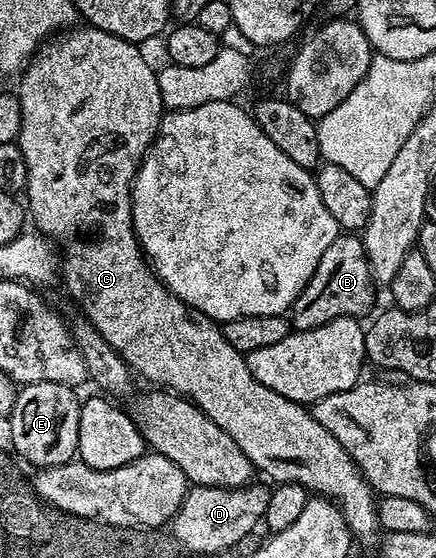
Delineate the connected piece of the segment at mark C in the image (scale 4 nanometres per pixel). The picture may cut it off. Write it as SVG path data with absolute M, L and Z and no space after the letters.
M85 24L84 29L80 28L69 28L41 45L30 64L23 70L22 76L19 78L19 80L21 79L20 89L18 88L18 96L22 103L22 131L18 138L18 144L26 159L26 171L28 172L26 209L31 220L32 217L36 220L35 228L56 243L72 241L79 233L96 232L100 236L100 242L97 245L70 246L68 258L65 261L63 258L62 281L64 277L64 285L68 288L69 295L80 304L79 312L88 318L91 325L98 327L98 335L102 335L102 339L106 339L106 343L110 343L110 347L114 351L118 351L118 355L127 363L133 374L140 376L141 373L146 380L153 381L156 384L153 386L167 387L173 394L197 405L210 420L218 423L218 427L222 427L222 431L226 431L226 435L230 435L230 439L234 439L234 443L238 443L238 447L242 447L242 455L246 455L246 459L250 459L253 470L257 474L265 473L269 477L267 480L272 483L301 485L313 494L331 501L343 513L344 522L347 523L353 538L374 536L376 529L381 528L378 497L372 486L360 473L359 467L352 461L346 447L342 447L342 443L338 443L338 439L334 439L334 435L330 435L330 431L326 431L326 427L322 427L322 423L318 423L318 419L314 419L311 412L301 402L291 401L286 395L278 395L278 391L270 391L270 387L262 387L262 383L258 383L258 379L254 379L254 375L250 375L247 356L234 351L234 347L230 347L230 343L226 343L223 328L206 315L189 309L184 301L179 301L167 289L163 281L156 276L155 268L150 264L149 258L144 256L144 250L141 249L140 240L136 237L136 232L132 226L132 180L136 178L136 172L140 170L144 156L148 154L152 142L156 140L160 132L160 119L166 112L162 103L160 88L156 82L157 70L152 69L151 63L140 54L141 46L137 42L118 39L118 35L110 35L110 31L102 31L89 24Z

